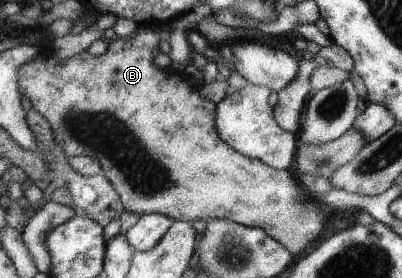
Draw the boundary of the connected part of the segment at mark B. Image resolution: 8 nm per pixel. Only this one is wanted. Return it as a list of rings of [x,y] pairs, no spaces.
[[[161,25],[137,26],[137,30],[125,39],[114,39],[109,43],[109,51],[106,55],[96,57],[91,55],[88,50],[68,61],[58,61],[58,58],[52,54],[50,57],[42,55],[32,59],[30,63],[22,65],[18,69],[18,79],[20,79],[20,87],[25,100],[29,100],[36,111],[40,111],[46,120],[49,121],[54,129],[54,137],[56,143],[65,149],[65,153],[70,157],[89,156],[96,158],[102,165],[103,174],[113,183],[116,191],[122,199],[124,208],[128,212],[134,214],[150,214],[162,213],[168,215],[175,221],[183,220],[186,222],[202,221],[208,219],[228,219],[229,221],[244,225],[245,227],[256,227],[259,230],[266,231],[279,243],[288,249],[296,258],[302,256],[306,249],[312,243],[320,243],[326,239],[329,233],[332,211],[327,209],[320,201],[317,201],[314,196],[298,181],[293,170],[278,170],[274,167],[269,167],[267,164],[261,163],[259,160],[250,158],[235,151],[234,148],[227,145],[219,135],[216,129],[216,107],[210,99],[200,95],[200,81],[187,76],[185,72],[175,70],[174,68],[160,69],[154,65],[154,59],[160,52],[160,31]]]

